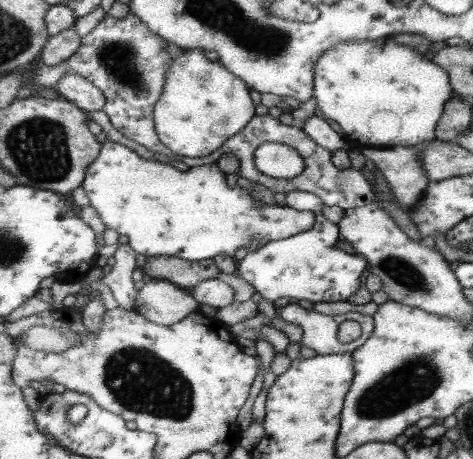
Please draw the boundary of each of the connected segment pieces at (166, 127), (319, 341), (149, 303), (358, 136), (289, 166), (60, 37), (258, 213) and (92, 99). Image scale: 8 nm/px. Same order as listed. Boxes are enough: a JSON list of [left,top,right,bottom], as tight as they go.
[[155,49,254,159],[278,302,374,355],[136,279,199,328],[314,36,452,148],[255,142,304,180],[42,25,83,66],[83,138,315,261],[56,72,108,113]]

